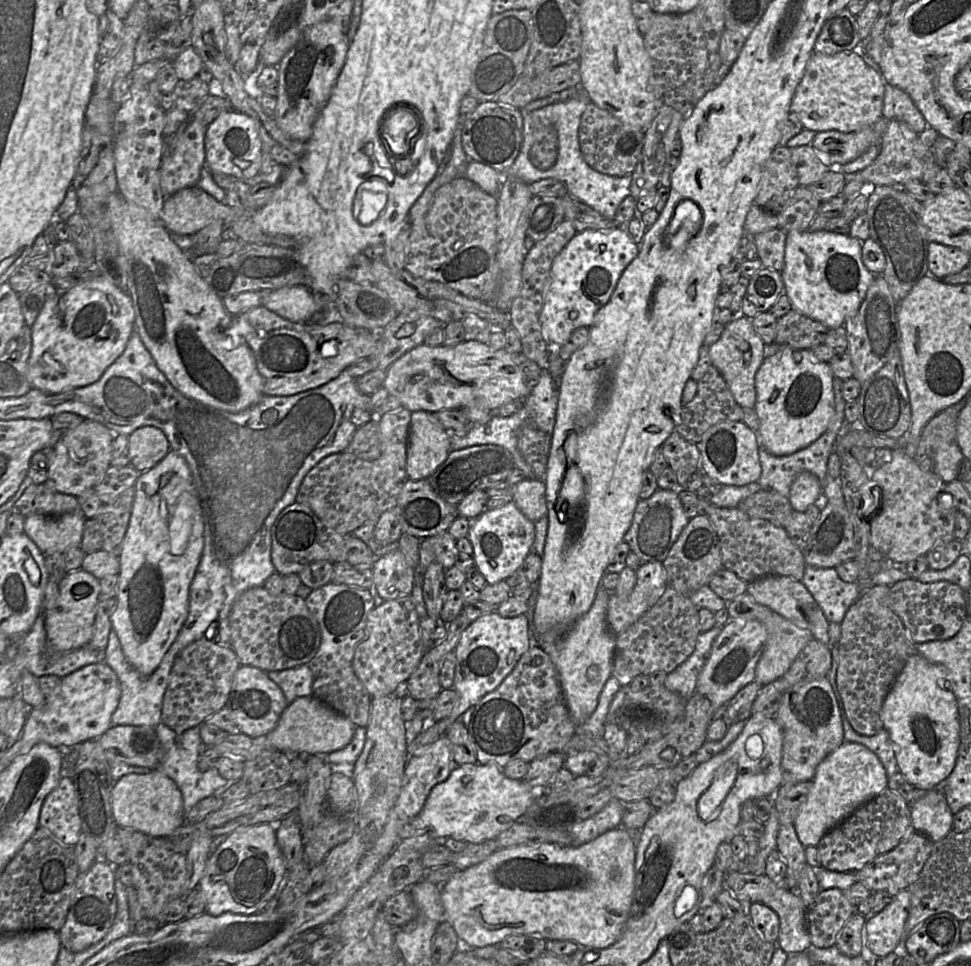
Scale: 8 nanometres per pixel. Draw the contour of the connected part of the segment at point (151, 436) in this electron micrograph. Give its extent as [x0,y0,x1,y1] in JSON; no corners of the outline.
[128,426,171,472]

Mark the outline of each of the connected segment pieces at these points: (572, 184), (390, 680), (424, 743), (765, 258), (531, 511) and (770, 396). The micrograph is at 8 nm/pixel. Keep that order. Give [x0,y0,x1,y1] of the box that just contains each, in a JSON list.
[[502,88,632,220],[352,595,425,698],[407,611,529,756],[754,228,786,272],[512,479,547,522],[754,346,835,456]]

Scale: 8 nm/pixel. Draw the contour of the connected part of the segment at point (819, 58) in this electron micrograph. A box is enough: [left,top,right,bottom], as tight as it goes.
[790,45,885,133]

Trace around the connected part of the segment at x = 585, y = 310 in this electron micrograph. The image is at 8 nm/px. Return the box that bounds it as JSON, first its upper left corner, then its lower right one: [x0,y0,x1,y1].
[540,227,639,345]

